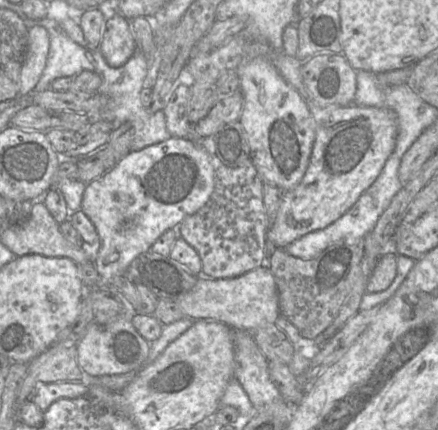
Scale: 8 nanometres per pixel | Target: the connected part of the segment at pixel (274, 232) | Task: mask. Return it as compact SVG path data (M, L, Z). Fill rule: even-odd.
M244 39L243 56L244 62L257 57L269 58L286 82L307 103L315 121L315 141L306 173L295 188L284 193L276 218L267 231L267 240L276 248L284 249L298 238L323 229L339 219L374 183L395 148L398 135L397 115L387 108L362 107L353 103L349 106L319 104L304 85L301 72L303 62L283 51L275 51L265 39Z

